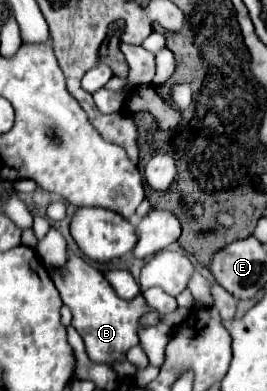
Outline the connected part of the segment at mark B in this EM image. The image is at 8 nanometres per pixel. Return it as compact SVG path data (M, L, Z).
M67 250L65 266L51 266L53 282L61 294L63 304L67 304L73 312L73 328L81 334L87 354L93 362L111 364L115 360L125 360L125 352L131 346L137 346L139 336L139 320L147 312L145 304L131 304L115 294L113 286L103 278L103 272L89 266L83 258L75 256Z

